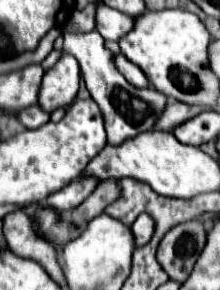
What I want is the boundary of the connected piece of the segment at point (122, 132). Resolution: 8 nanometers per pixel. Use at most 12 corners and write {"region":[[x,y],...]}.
{"region":[[97,31],[65,33],[63,53],[79,61],[101,109],[107,141],[149,131],[167,97],[137,89],[115,69]]}

